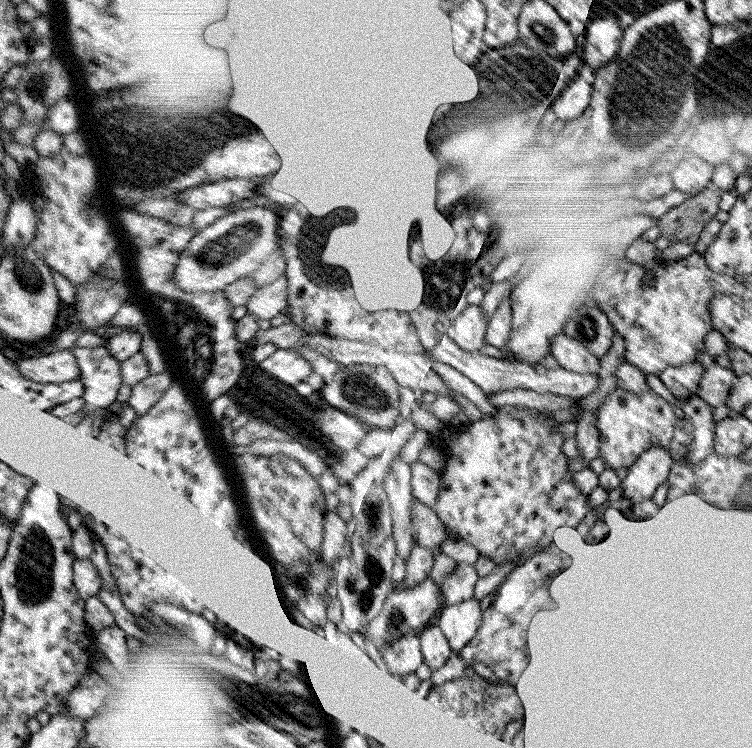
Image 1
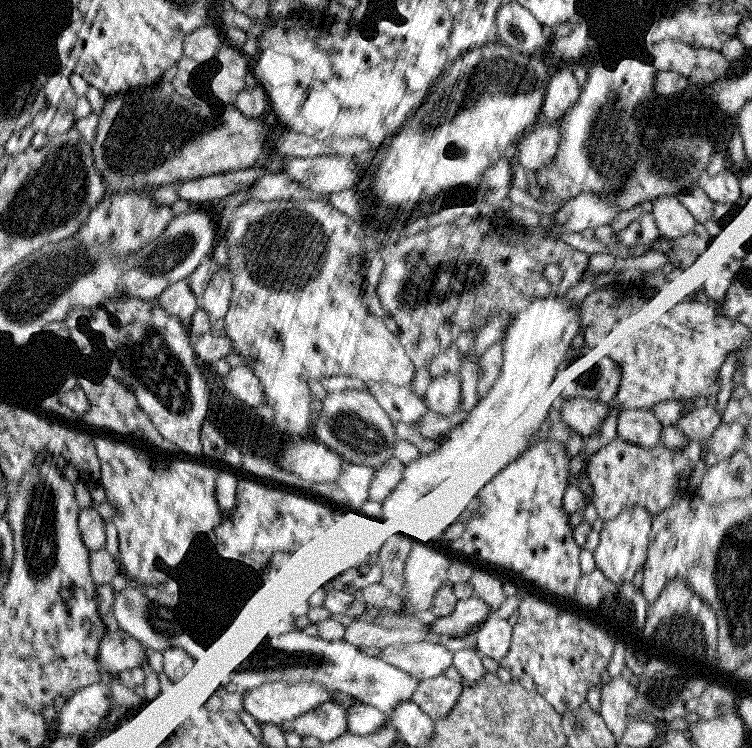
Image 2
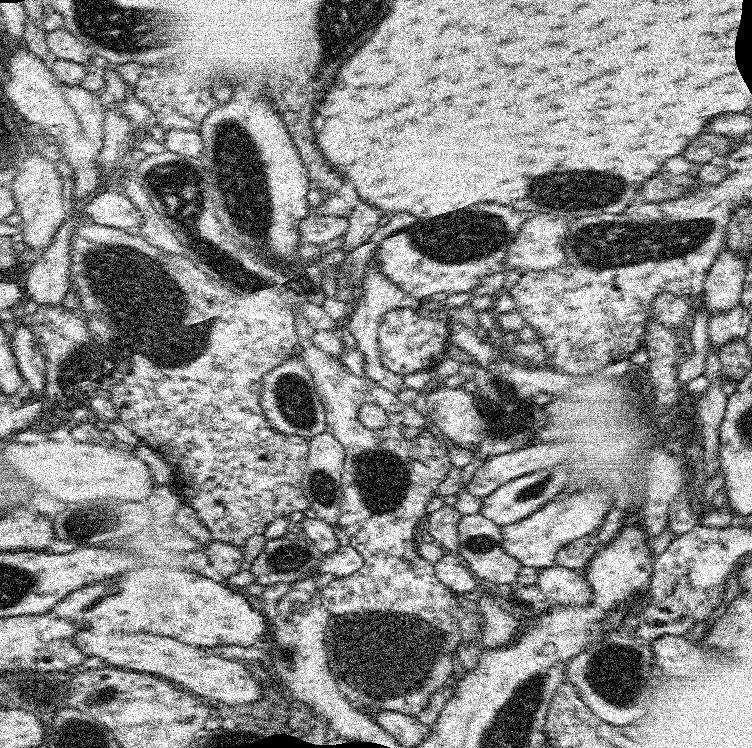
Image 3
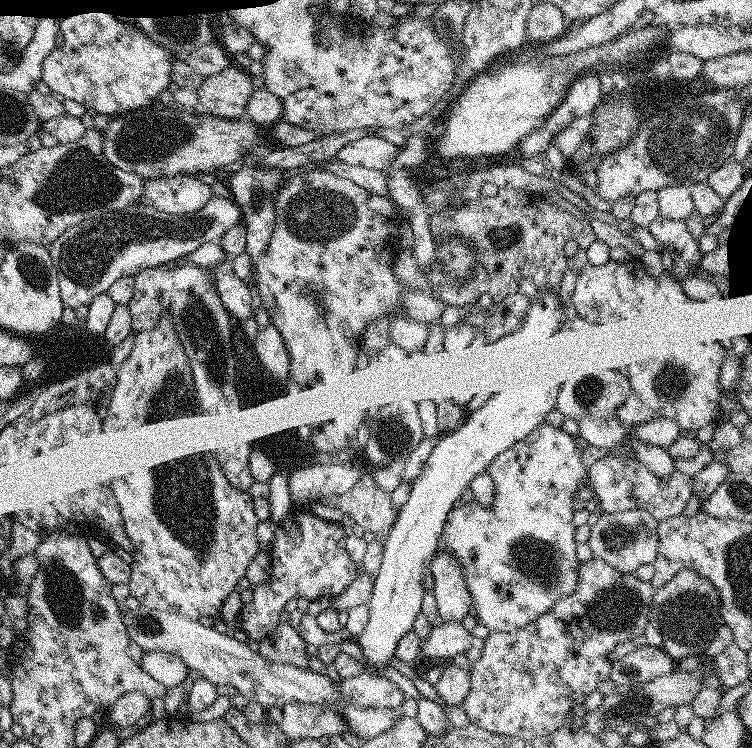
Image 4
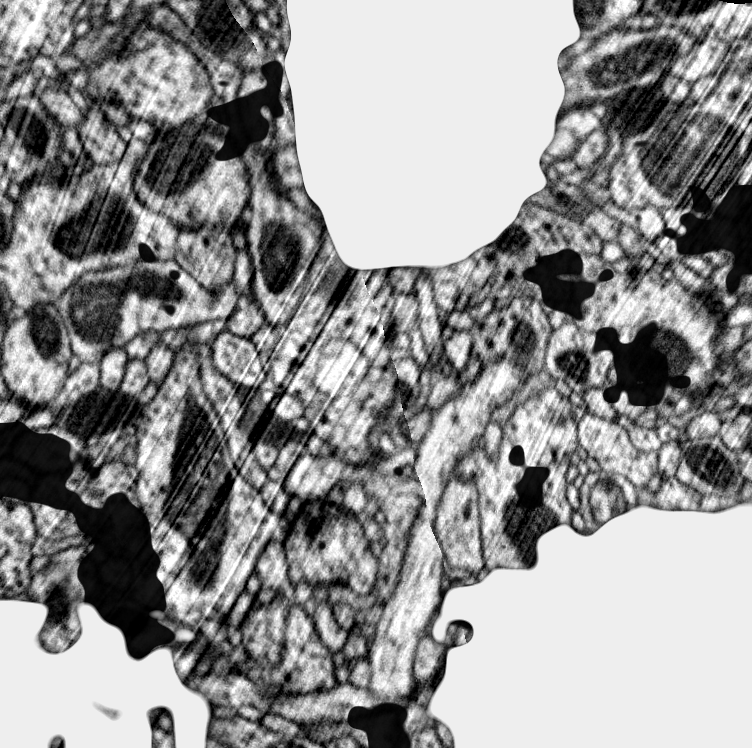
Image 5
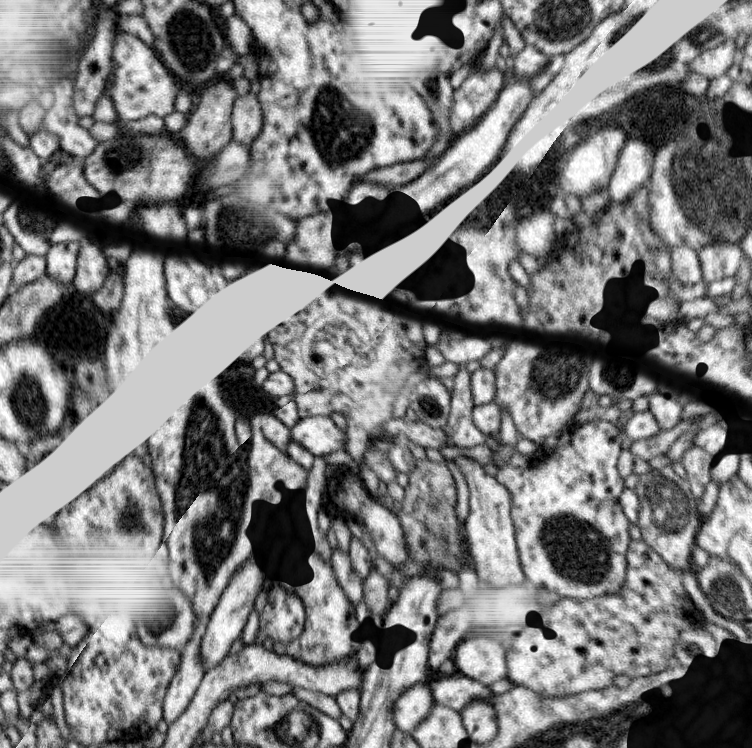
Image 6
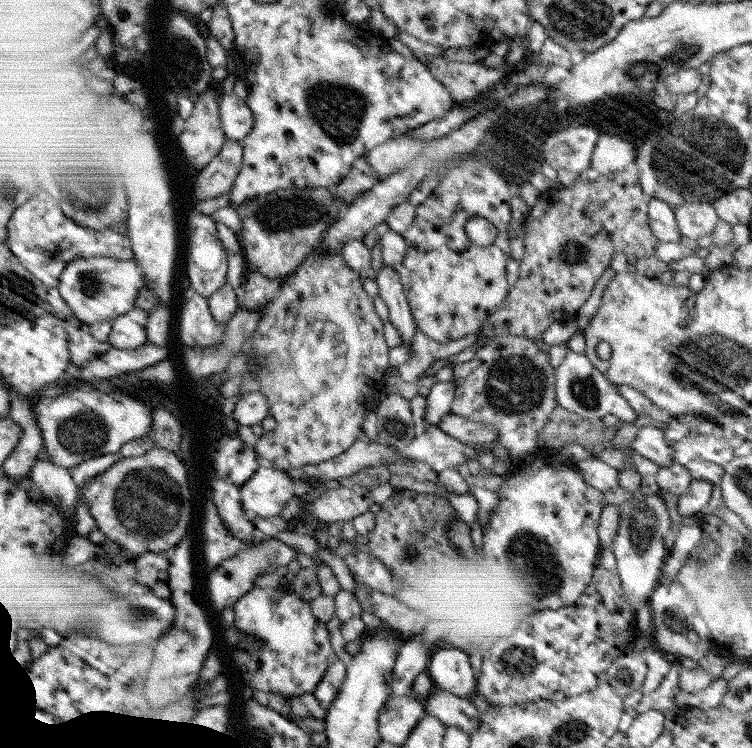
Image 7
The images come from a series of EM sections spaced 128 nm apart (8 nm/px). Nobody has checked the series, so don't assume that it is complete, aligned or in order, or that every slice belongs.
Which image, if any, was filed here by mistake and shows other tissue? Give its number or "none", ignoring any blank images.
3

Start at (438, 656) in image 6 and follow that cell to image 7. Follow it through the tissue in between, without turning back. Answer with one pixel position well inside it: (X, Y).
(413, 657)

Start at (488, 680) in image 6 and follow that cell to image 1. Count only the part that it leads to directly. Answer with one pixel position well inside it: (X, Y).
(461, 623)

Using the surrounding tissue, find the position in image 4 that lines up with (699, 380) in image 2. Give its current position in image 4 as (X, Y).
(685, 405)

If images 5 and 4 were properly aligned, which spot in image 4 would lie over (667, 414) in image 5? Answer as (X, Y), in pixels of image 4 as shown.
(699, 447)

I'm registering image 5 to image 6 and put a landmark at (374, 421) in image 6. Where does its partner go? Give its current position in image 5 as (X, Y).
(364, 457)

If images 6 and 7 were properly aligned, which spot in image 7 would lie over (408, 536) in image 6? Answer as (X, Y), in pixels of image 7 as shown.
(367, 560)

